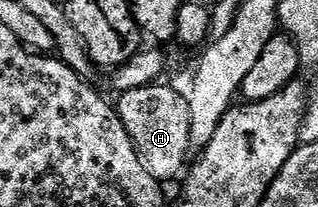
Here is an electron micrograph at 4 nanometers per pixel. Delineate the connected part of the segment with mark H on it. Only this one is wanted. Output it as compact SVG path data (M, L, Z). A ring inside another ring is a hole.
M155 82L121 93L117 99L118 117L120 122L124 122L124 130L128 130L128 138L132 138L136 146L136 154L144 170L148 170L148 174L152 174L152 178L160 182L174 180L178 175L179 179L191 159L190 152L192 153L192 110L189 95L185 91L182 93L169 88L166 82Z

